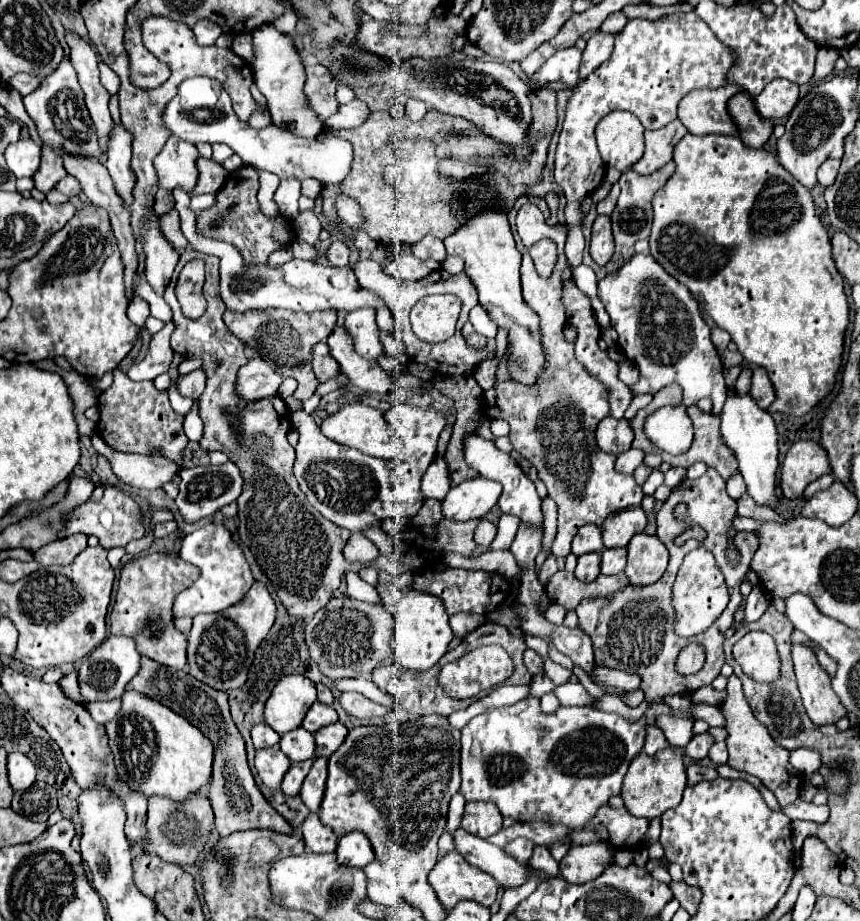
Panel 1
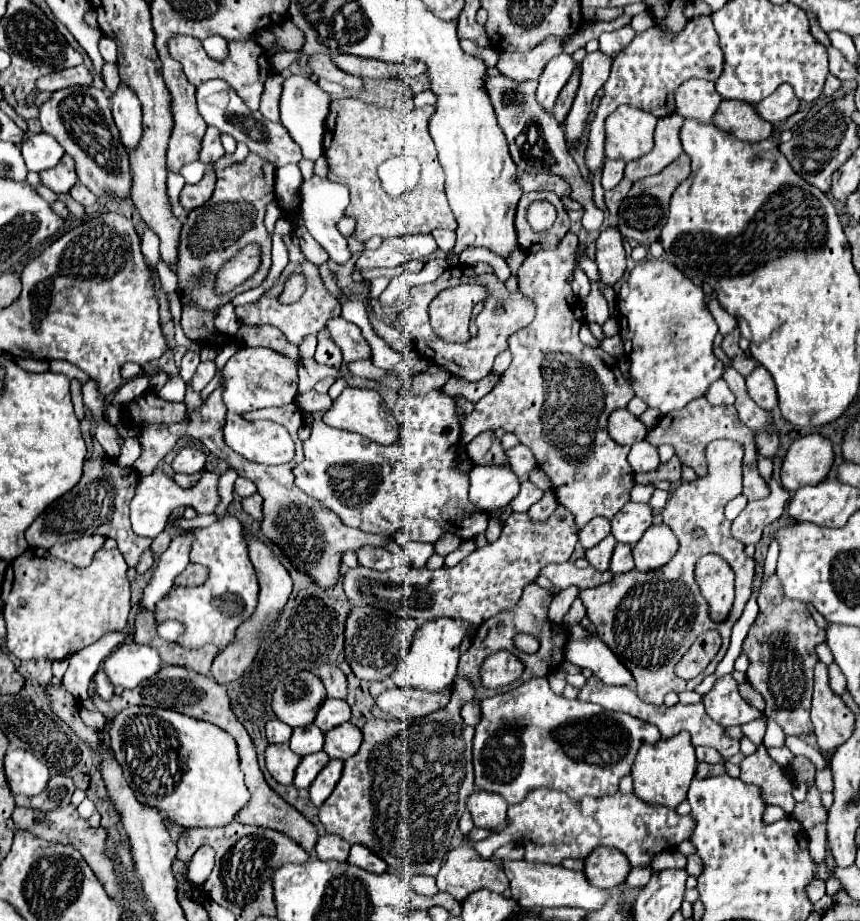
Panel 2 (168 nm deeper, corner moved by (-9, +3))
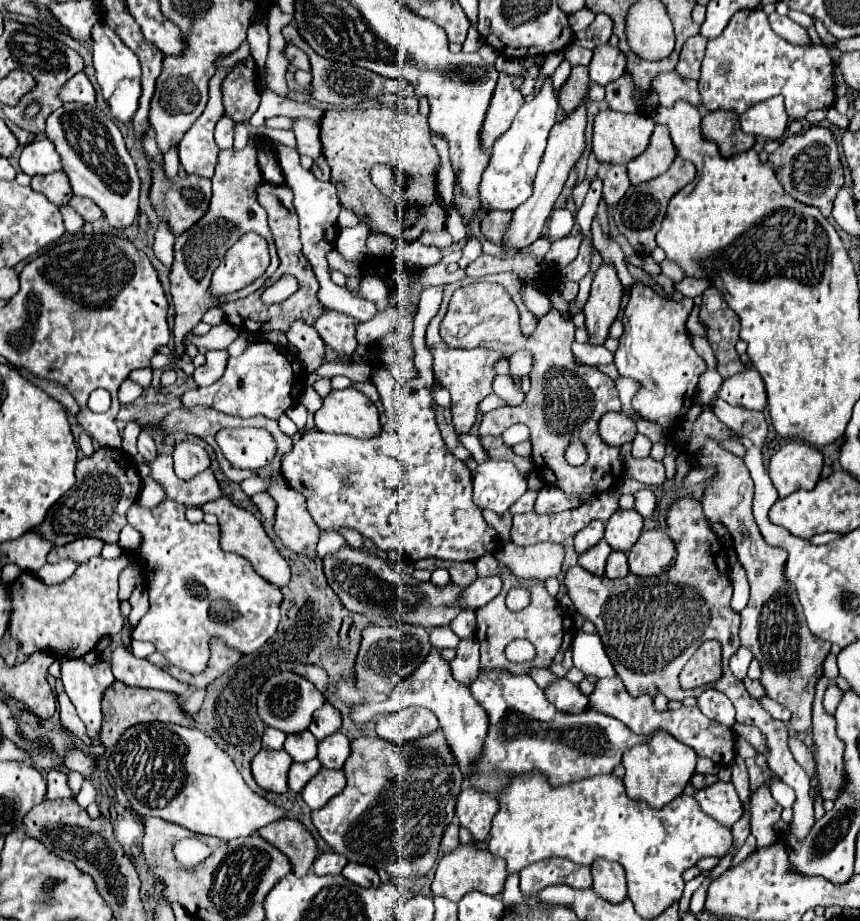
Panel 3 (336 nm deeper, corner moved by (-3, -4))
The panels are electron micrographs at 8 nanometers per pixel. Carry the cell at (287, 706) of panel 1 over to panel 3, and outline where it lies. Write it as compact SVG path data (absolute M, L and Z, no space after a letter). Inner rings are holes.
M281 672L277 676L271 676L259 692L257 698L257 708L259 708L259 716L267 726L273 726L285 734L297 734L307 730L309 720L313 716L313 712L317 708L321 708L325 704L323 694L303 676L295 674L295 672Z

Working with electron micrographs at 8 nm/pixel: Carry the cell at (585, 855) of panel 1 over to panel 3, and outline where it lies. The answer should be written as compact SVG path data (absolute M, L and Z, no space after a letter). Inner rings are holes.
M597 858L591 864L591 874L593 874L593 890L613 902L613 900L625 900L627 896L627 882L625 882L625 870L617 862L609 862L603 858Z

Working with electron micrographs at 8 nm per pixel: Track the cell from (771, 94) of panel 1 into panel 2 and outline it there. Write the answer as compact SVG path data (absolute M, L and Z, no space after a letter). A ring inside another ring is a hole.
M787 83L777 87L775 93L771 93L767 99L755 105L755 113L769 123L781 123L797 111L799 111L799 99L795 97L793 87Z

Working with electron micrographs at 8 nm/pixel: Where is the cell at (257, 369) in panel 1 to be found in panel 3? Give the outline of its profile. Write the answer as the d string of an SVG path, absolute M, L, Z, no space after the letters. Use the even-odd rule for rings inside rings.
M259 342L259 344L251 344L241 356L229 358L225 374L215 384L185 392L183 406L193 408L201 404L201 406L211 406L229 416L249 418L261 414L277 420L305 392L305 380L307 380L307 372L301 368L295 354L291 354L283 346L271 342Z

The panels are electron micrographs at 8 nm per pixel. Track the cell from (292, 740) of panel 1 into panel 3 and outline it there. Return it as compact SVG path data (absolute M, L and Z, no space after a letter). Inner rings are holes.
M309 730L289 734L283 748L293 758L293 762L309 762L317 756L317 740L313 740L313 734Z

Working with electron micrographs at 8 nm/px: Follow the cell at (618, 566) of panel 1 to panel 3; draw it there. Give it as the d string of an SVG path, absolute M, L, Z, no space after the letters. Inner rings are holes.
M611 552L607 566L605 566L605 576L607 578L623 578L629 574L629 566L627 566L627 554L625 552Z

